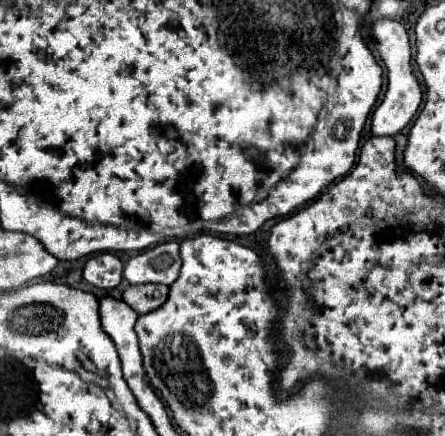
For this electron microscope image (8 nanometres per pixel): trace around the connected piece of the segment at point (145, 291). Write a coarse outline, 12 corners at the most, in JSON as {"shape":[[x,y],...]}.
{"shape":[[130,285],[122,299],[138,315],[168,299],[166,285]]}

